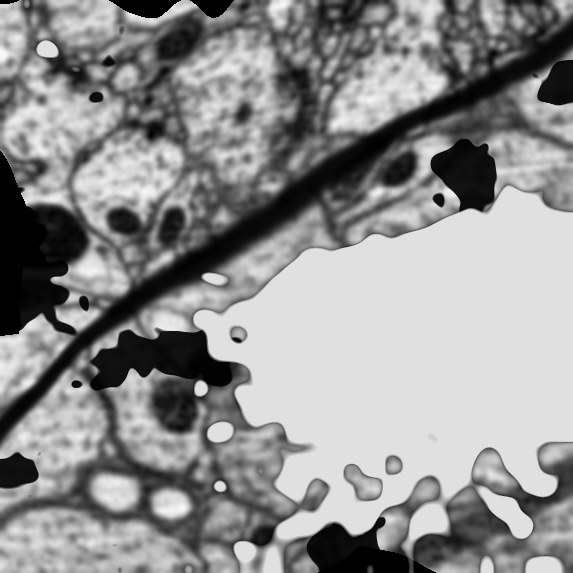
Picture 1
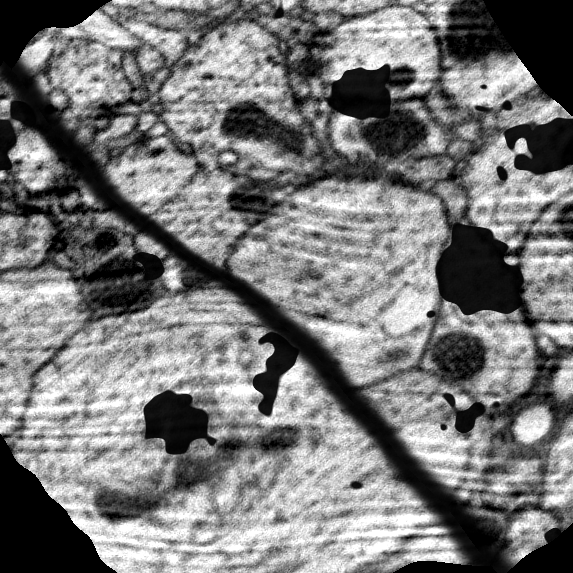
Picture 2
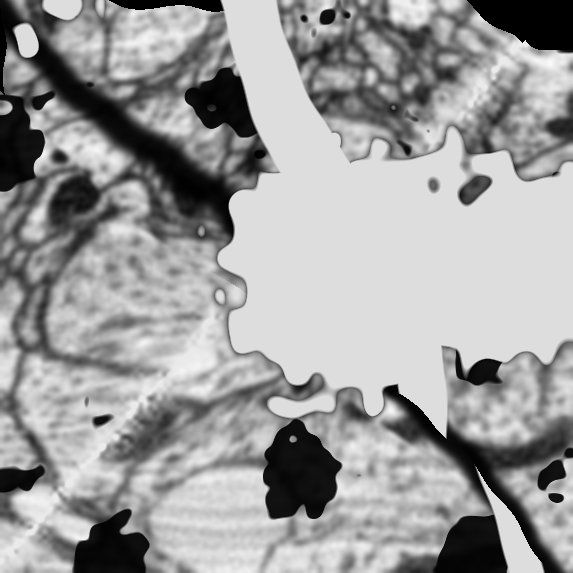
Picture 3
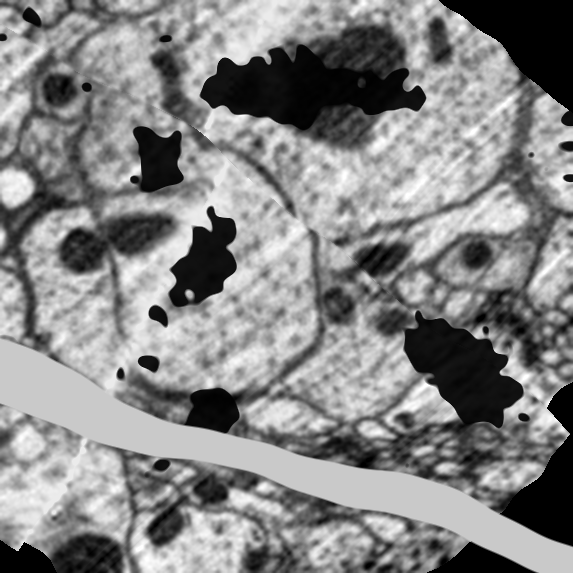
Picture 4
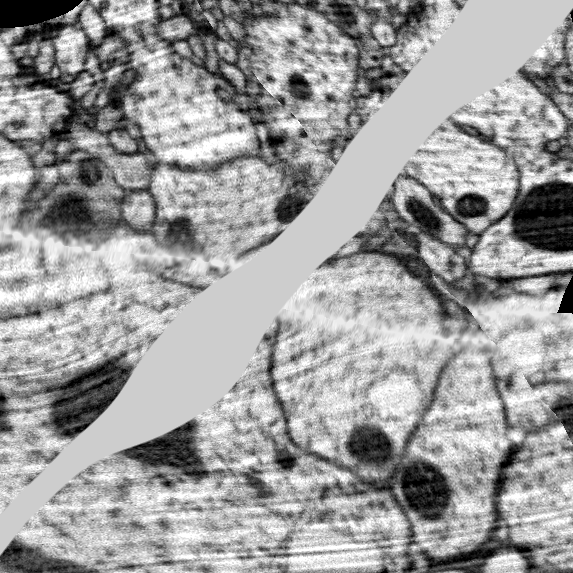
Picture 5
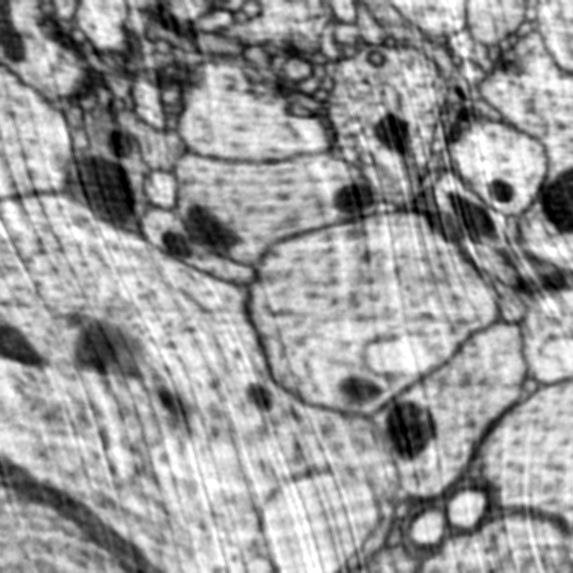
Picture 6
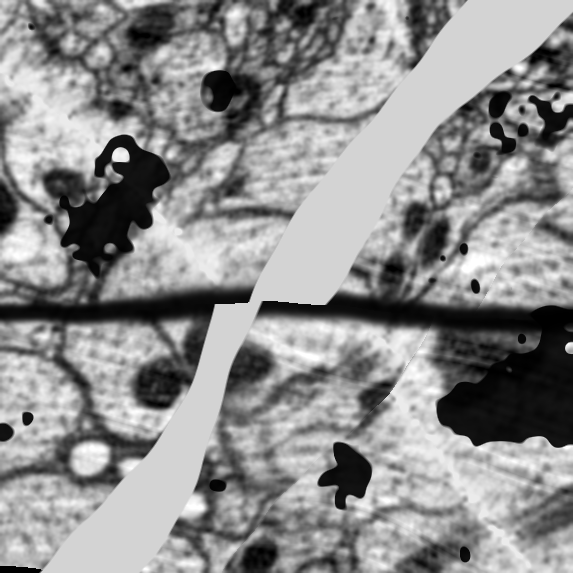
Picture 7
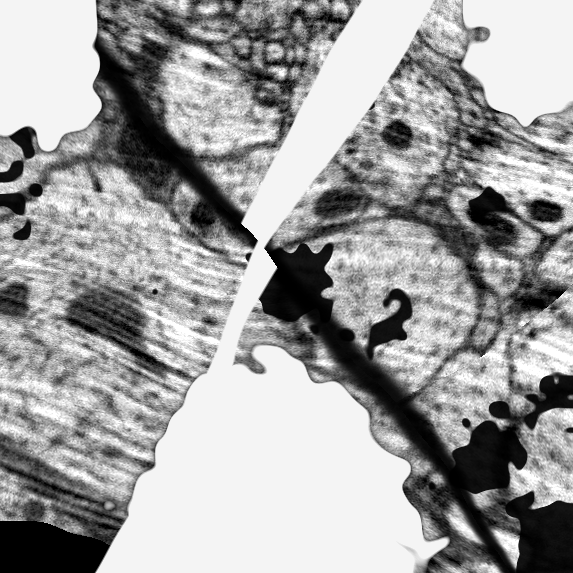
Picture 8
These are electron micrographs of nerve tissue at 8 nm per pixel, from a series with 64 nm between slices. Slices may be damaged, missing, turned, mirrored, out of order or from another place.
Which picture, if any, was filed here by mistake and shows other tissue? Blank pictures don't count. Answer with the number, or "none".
none

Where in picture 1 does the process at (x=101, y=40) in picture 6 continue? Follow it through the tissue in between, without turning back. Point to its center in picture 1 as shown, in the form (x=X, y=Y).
(x=491, y=10)

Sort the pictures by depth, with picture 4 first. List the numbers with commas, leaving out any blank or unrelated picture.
4, 7, 1, 5, 8, 6, 2, 3

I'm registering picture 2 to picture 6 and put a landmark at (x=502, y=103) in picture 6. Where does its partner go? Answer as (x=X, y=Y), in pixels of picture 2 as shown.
(x=333, y=4)

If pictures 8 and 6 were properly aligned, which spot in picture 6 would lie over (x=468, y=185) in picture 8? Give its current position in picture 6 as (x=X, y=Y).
(x=444, y=169)

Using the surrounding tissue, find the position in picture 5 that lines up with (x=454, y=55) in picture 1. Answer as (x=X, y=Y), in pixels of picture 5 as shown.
(x=109, y=85)

